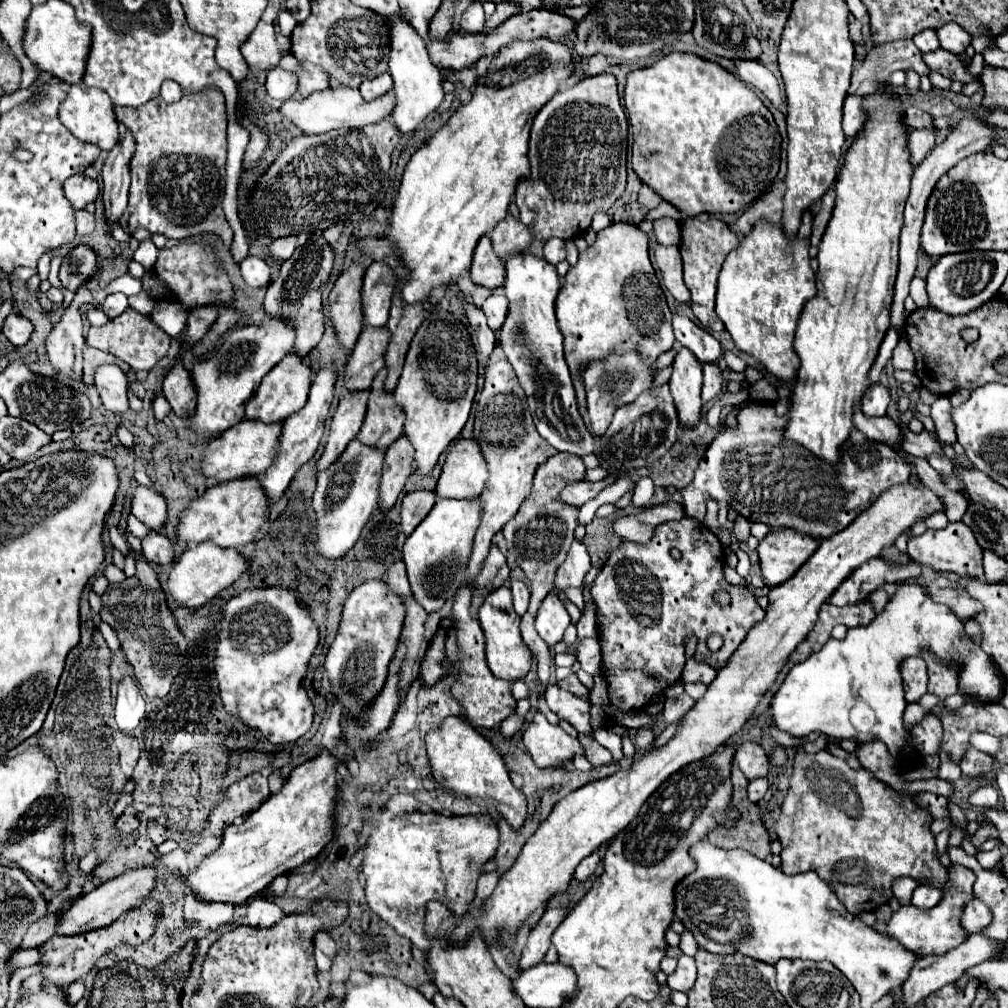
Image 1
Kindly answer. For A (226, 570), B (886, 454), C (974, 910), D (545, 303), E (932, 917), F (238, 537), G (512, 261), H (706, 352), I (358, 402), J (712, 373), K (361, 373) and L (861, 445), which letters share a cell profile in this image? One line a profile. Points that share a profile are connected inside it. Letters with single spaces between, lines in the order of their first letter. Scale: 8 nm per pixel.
A
B L
C
D G
E
F
H
I
J
K

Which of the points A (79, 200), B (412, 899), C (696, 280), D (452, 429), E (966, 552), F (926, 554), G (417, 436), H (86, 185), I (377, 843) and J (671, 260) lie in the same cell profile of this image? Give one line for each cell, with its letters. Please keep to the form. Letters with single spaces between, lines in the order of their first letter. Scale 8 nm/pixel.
A H
B I
C
D G
E F
J

